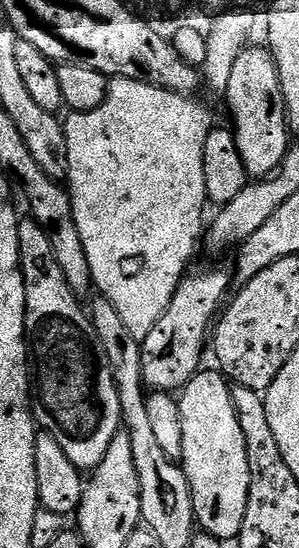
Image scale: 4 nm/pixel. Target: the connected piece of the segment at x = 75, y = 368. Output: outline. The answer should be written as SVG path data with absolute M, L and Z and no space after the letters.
M31 219L21 220L18 227L18 251L20 270L26 287L24 335L28 343L30 362L32 415L43 432L58 439L58 447L66 451L66 459L70 459L70 463L74 463L81 471L94 470L98 463L102 463L106 447L110 447L110 439L114 439L114 435L122 429L118 387L112 378L112 369L104 359L92 319L88 316L85 306L76 302L79 301L77 294L70 291L66 275L62 275L62 267L58 267L58 259L54 259L50 239L39 223Z

